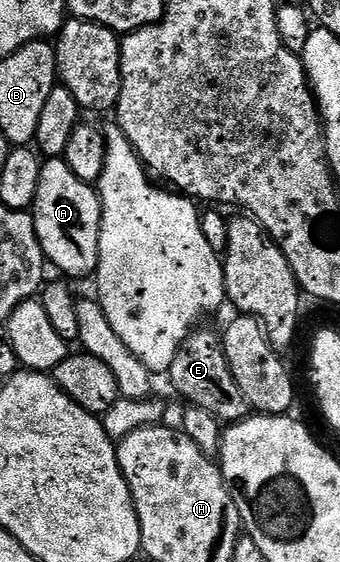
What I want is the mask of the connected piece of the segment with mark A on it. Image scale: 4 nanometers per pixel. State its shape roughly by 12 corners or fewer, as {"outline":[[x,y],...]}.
{"outline":[[63,158],[30,207],[45,259],[72,278],[100,263],[100,196]]}

